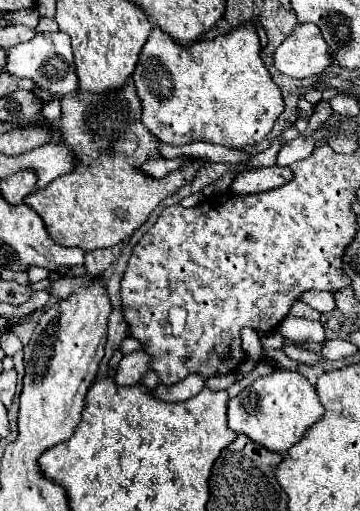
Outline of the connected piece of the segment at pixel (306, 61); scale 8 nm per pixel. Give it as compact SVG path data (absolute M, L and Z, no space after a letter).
M301 23L293 35L277 47L273 63L281 73L293 79L305 79L325 71L333 63L333 55L317 25Z

